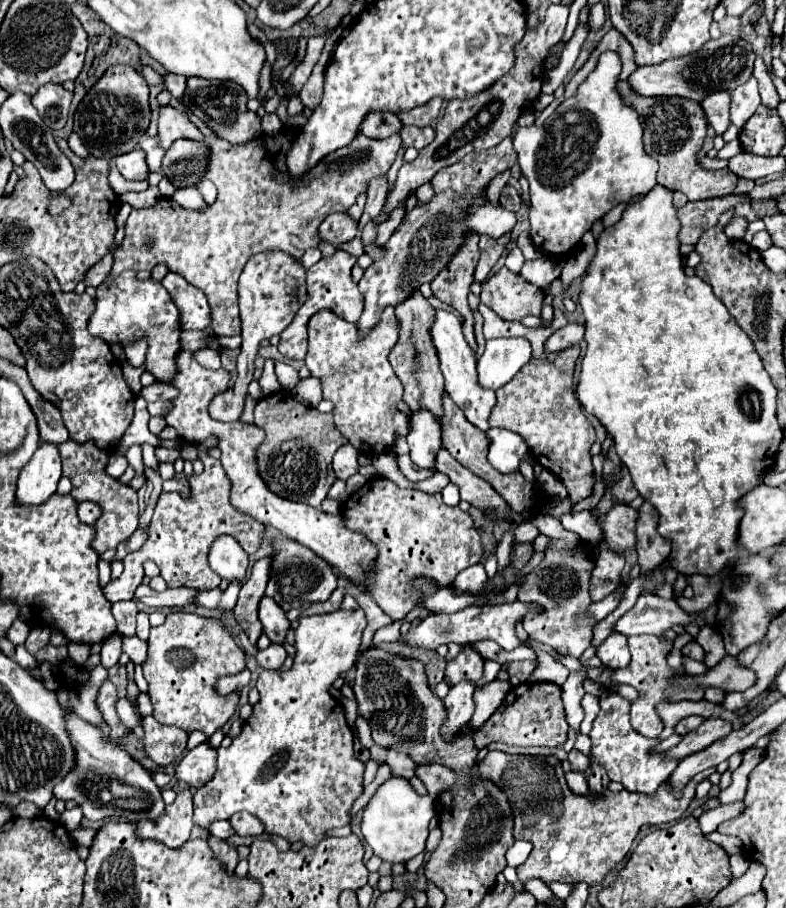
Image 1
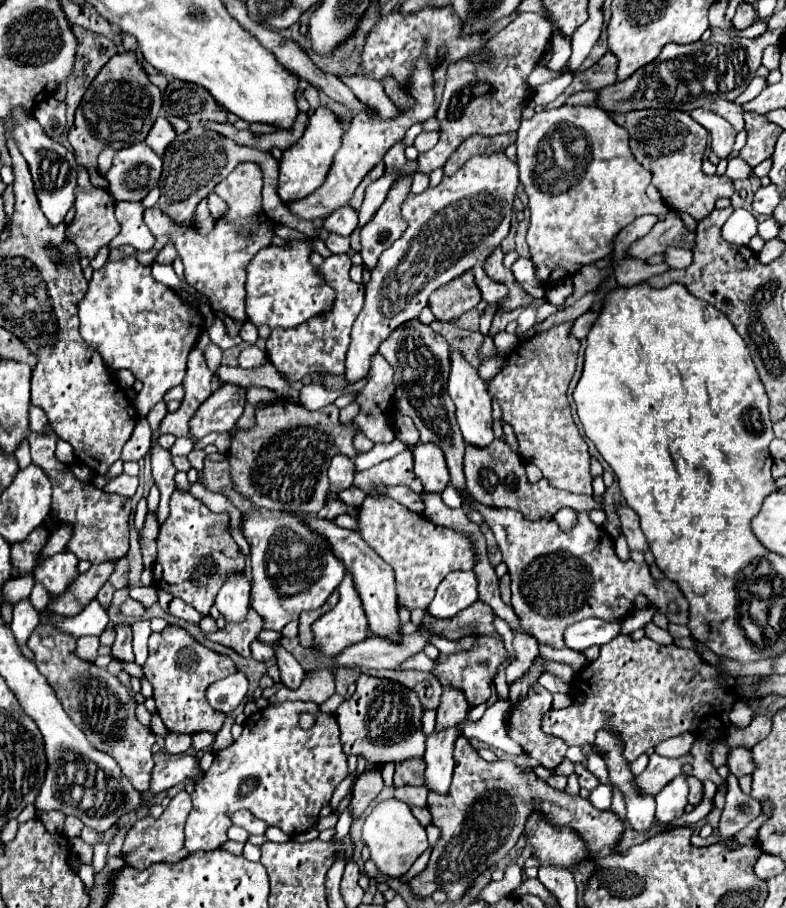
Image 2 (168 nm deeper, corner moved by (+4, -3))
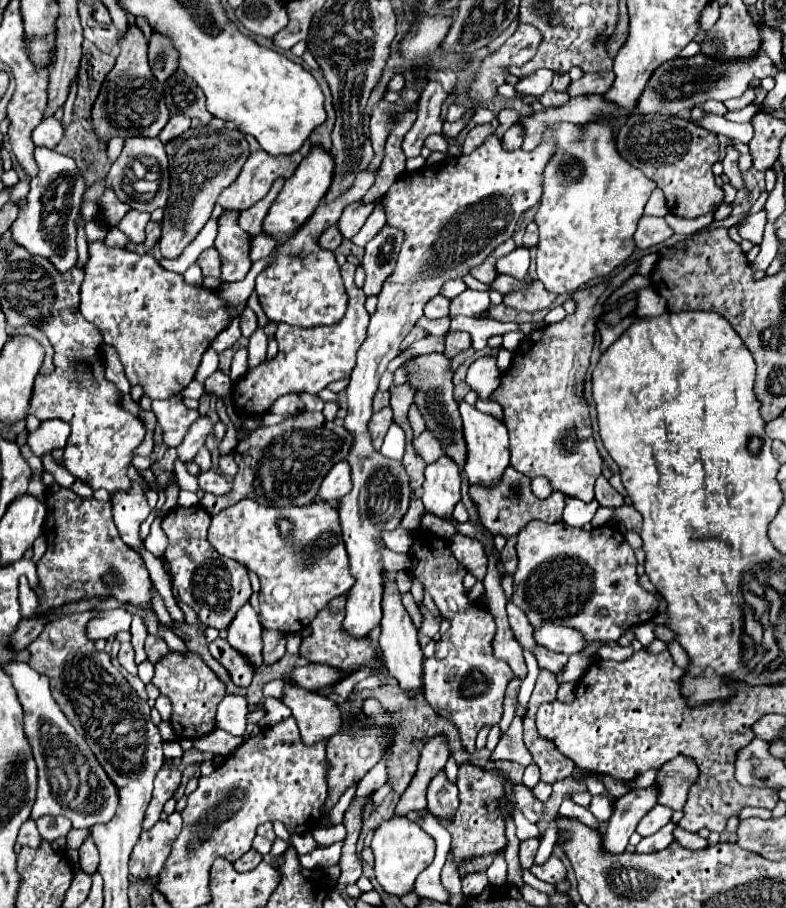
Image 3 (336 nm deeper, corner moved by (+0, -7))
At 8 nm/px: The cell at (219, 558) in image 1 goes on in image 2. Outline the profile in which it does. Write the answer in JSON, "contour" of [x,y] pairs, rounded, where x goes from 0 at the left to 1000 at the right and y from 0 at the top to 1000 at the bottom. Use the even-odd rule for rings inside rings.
{"contour":[[[310,630],[290,632],[277,656],[275,656],[275,670],[280,676],[288,678],[290,685],[305,685],[313,678],[318,665],[318,641],[313,639]]]}

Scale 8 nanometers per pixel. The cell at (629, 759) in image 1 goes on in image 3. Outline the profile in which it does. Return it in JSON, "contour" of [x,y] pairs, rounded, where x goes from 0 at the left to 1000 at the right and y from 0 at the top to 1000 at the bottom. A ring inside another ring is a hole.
{"contour":[[[842,912],[840,916],[814,925],[814,930],[809,932],[812,941],[822,941],[822,938],[840,938],[845,936],[850,930],[855,927],[855,912]]]}

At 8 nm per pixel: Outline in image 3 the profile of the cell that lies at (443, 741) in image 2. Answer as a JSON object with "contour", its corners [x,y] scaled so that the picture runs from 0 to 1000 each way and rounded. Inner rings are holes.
{"contour":[[[560,850],[545,866],[545,892],[562,903],[575,903],[583,890],[583,872],[567,852]]]}

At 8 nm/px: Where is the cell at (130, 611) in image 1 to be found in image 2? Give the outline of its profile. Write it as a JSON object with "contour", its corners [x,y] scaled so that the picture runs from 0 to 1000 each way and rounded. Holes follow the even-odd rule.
{"contour":[[[163,685],[148,689],[148,702],[141,714],[141,719],[148,726],[169,729],[168,696],[163,696],[163,689],[165,689]]]}

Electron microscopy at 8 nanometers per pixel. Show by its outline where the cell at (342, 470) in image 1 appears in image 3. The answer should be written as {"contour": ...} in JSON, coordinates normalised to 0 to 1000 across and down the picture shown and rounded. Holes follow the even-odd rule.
{"contour":[[[435,507],[430,511],[425,511],[425,515],[417,520],[417,524],[410,529],[407,542],[405,546],[410,551],[430,551],[433,546],[440,546],[448,540],[448,531],[445,531],[445,515],[443,509]]]}

